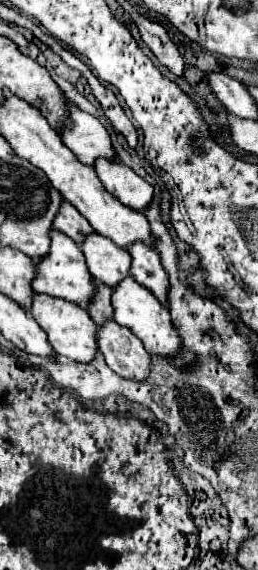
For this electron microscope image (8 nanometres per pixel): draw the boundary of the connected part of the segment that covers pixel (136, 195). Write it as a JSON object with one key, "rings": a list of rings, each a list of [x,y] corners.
{"rings":[[[96,161],[96,173],[110,195],[114,195],[122,205],[144,211],[150,207],[154,199],[154,187],[138,177],[130,167],[122,165],[120,161]]]}

